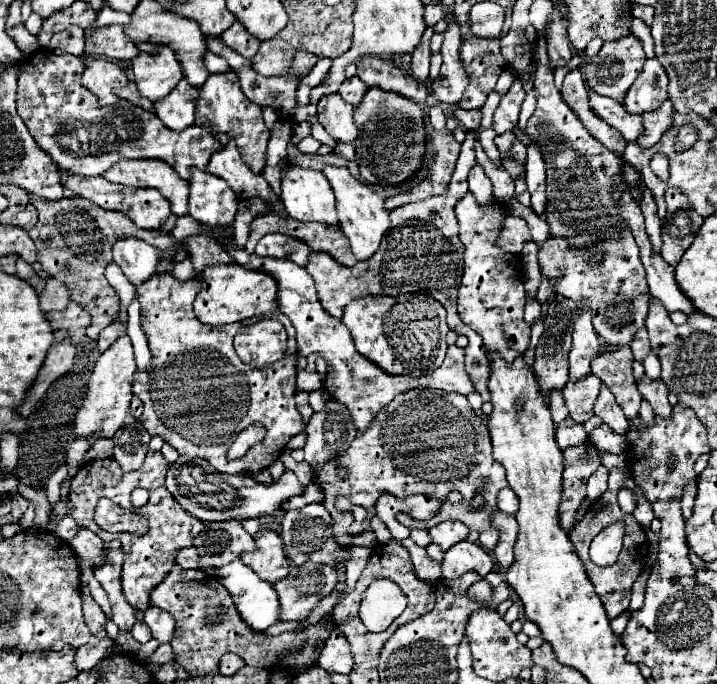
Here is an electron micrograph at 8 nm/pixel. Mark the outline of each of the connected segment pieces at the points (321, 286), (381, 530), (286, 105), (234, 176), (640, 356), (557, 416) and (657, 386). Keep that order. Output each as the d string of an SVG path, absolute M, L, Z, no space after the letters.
M469 131L467 139L461 145L461 153L459 153L447 195L431 197L419 203L409 203L389 213L391 229L387 231L387 235L381 241L379 251L371 259L359 261L353 267L347 267L347 265L339 265L327 253L311 253L307 271L315 279L315 287L317 287L323 309L337 319L341 319L345 305L355 297L399 295L399 293L415 293L415 291L431 293L433 291L433 299L443 303L447 311L447 325L457 335L467 335L469 345L465 347L465 369L475 389L481 393L483 401L489 401L491 393L489 393L487 383L491 375L491 363L487 359L483 341L457 315L457 289L459 289L459 281L463 275L463 243L459 241L459 225L457 225L457 217L453 209L457 201L467 193L467 173L477 165L475 153L473 153L475 139L477 139L477 133Z
M374 516L371 519L371 527L375 536L377 536L377 541L380 544L385 544L392 539L389 529L387 529L387 526L383 523L383 521L380 520L378 516Z
M207 37L207 49L219 57L223 57L229 67L239 75L239 83L241 83L241 89L243 93L249 97L249 101L261 105L261 107L271 107L275 109L275 113L281 117L281 119L287 119L293 127L297 125L293 115L295 115L295 109L297 109L297 87L303 79L301 73L313 69L313 65L319 61L319 57L315 57L313 53L307 53L307 51L297 51L295 57L293 57L293 65L289 67L289 71L285 75L277 75L277 77L265 77L265 75L259 75L253 67L251 67L251 61L247 57L241 57L239 53L235 53L235 49L229 49L221 37Z
M229 139L229 143L221 149L215 151L207 163L207 171L225 179L227 185L233 189L233 193L239 199L247 199L247 197L263 197L265 201L273 203L273 211L275 213L283 213L283 205L279 201L279 197L273 193L273 189L269 187L269 183L263 179L263 175L253 173L239 157L239 151L235 147L235 141Z
M639 329L639 333L635 335L635 341L631 341L631 351L635 355L635 361L643 363L643 359L649 355L651 345L649 345L649 337L647 337L647 329Z
M555 391L551 393L551 403L549 403L549 409L551 409L551 415L553 415L553 421L555 425L563 423L567 419L567 407L563 405L563 397L561 397L561 391Z
M643 377L641 381L637 381L637 387L643 395L643 399L647 399L655 411L655 415L659 415L661 419L669 419L673 413L673 407L667 401L667 387L663 385L663 381L651 381L649 377Z

